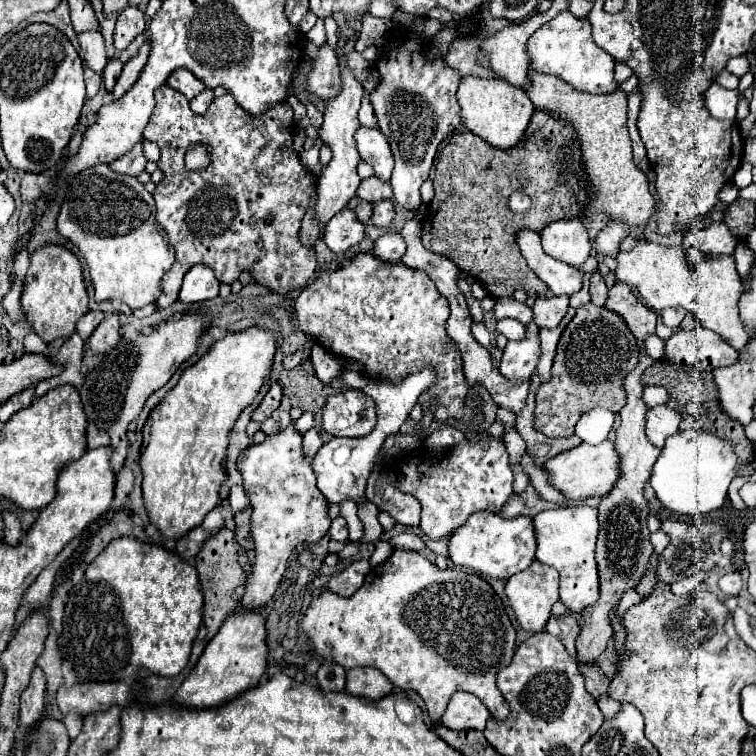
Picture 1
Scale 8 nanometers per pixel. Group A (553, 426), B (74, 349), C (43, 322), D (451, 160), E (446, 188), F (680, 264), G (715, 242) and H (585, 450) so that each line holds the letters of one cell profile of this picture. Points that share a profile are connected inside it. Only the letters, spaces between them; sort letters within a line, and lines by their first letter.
A
B
C
D E
F
G
H

